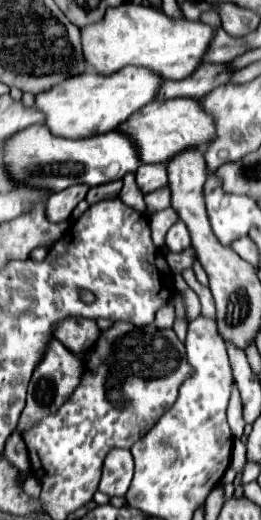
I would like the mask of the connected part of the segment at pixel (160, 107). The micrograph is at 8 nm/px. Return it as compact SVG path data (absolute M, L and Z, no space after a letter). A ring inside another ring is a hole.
M172 98L162 102L148 102L144 108L134 112L126 122L118 124L116 128L120 134L126 134L138 152L142 162L168 162L174 154L186 148L200 148L204 150L206 144L214 138L214 122L204 110L200 108L198 100L190 98Z

